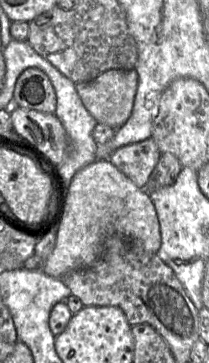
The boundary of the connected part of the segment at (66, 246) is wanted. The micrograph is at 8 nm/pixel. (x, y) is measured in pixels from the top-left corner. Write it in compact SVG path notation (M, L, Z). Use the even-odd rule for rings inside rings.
M97 159L79 170L69 184L63 217L57 227L55 248L39 268L54 278L61 278L71 271L89 268L102 257L104 244L111 233L118 234L128 241L135 253L156 254L161 245L159 220L149 192L134 184L109 159Z

